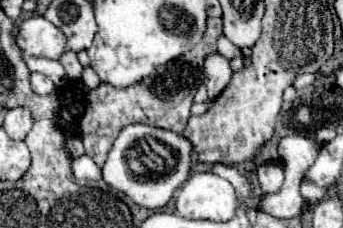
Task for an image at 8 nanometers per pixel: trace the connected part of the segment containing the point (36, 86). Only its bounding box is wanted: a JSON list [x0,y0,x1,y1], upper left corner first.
[30,72,54,96]

